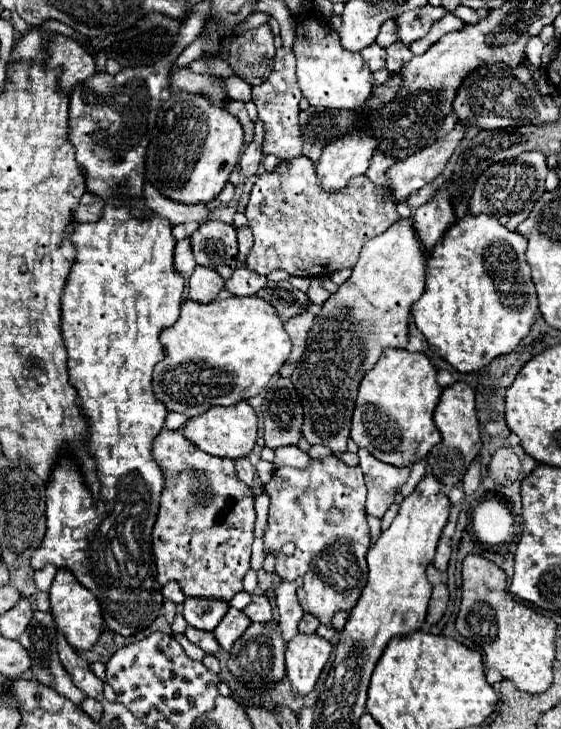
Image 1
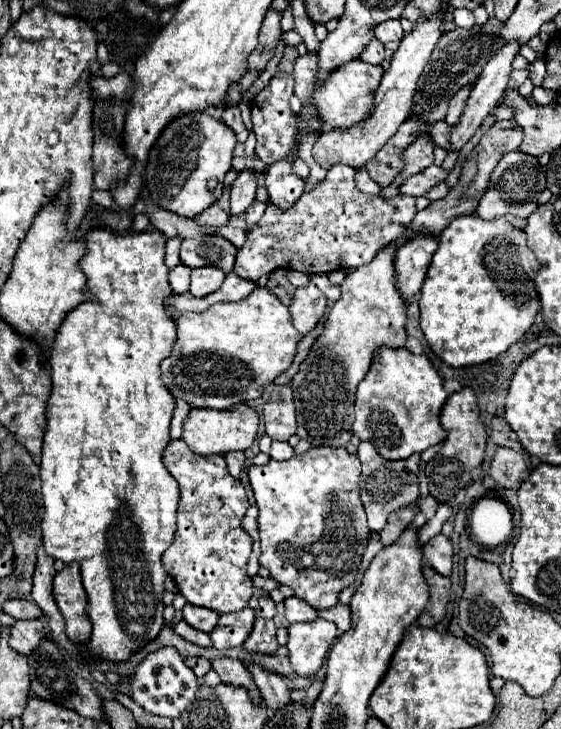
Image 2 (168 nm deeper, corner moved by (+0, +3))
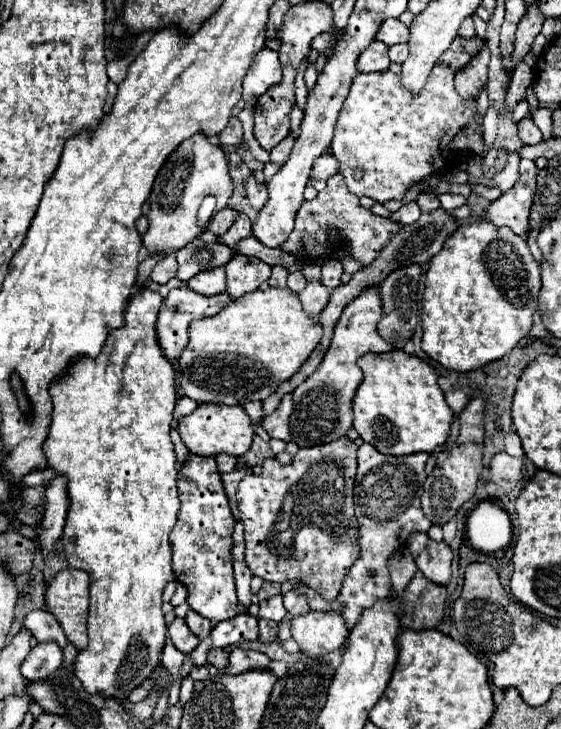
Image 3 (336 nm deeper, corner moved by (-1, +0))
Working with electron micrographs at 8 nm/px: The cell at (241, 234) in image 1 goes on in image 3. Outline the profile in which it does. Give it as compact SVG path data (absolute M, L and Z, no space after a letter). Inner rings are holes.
M250 176L248 180L246 180L246 198L248 198L248 202L250 202L250 206L252 208L256 208L256 210L260 210L264 204L266 204L266 200L268 200L268 192L266 192L266 186L264 184L258 184L256 180L254 180L254 176Z

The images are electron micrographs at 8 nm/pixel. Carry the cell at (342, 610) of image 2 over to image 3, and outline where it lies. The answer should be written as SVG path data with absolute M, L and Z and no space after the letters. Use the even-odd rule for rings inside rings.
M362 444L358 450L358 474L356 474L356 486L354 486L354 502L356 502L356 520L360 528L360 558L350 568L342 592L334 602L324 602L318 594L312 594L308 586L300 586L300 594L306 596L308 606L318 612L338 612L346 626L352 628L362 610L370 608L376 600L386 598L392 590L392 582L386 570L386 560L406 544L406 538L412 532L428 532L432 526L430 520L424 516L420 508L420 492L422 482L426 478L424 466L426 466L428 454L418 452L410 456L384 456L378 450L374 450L370 444Z

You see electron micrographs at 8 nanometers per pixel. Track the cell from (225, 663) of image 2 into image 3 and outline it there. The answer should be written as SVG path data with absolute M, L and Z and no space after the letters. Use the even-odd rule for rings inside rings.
M228 648L212 650L212 654L208 654L208 662L210 662L212 666L216 666L220 674L224 674L224 672L226 672L226 668L228 668L228 656L230 656Z

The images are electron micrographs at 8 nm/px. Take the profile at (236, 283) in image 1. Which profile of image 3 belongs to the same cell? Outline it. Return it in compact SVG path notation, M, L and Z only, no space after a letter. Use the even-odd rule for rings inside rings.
M178 288L170 290L170 294L164 298L160 314L158 314L158 342L168 352L168 360L176 364L176 358L180 358L180 350L188 344L188 324L196 318L214 316L222 306L228 306L232 302L232 296L228 292L220 292L216 296L200 296L190 288Z

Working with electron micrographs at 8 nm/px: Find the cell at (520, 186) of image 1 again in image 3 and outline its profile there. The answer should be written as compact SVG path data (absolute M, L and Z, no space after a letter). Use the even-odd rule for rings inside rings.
M520 160L520 178L518 182L504 192L498 200L490 202L484 216L496 226L508 226L518 236L526 234L528 218L530 218L530 206L536 192L536 174L538 168L534 160Z

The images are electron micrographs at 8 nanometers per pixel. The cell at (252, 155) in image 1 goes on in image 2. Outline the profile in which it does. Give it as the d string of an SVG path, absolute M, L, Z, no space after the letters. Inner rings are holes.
M249 169L241 171L235 183L231 185L231 217L239 217L247 211L247 207L255 201L255 187L255 173Z

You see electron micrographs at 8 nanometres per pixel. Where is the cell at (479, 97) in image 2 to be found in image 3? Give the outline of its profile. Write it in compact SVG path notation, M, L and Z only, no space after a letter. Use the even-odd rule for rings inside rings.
M524 14L522 16L518 30L516 30L514 50L510 54L512 66L518 66L524 60L524 56L530 52L530 46L542 28L542 22L544 22L544 18L540 18L540 14Z

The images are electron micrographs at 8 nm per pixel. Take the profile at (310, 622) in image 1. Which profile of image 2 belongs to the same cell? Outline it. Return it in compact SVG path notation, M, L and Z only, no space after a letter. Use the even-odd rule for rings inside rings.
M289 597L285 599L285 617L289 623L303 623L313 621L317 617L317 611L307 601L299 597Z

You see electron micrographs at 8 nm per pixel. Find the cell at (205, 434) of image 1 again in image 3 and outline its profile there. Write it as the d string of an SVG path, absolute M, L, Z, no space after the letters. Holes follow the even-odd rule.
M200 404L192 414L180 418L178 432L190 450L198 456L216 456L220 452L232 456L244 456L254 440L254 428L250 416L242 406L222 406L222 404Z

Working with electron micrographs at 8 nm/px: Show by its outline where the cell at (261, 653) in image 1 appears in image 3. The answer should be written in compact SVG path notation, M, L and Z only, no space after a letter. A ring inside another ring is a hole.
M258 618L258 626L260 626L260 642L268 644L268 642L276 642L278 640L278 624L272 620L264 620Z

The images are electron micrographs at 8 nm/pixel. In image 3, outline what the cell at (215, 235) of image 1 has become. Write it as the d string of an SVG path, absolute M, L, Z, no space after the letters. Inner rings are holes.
M190 242L176 252L178 258L178 274L176 278L188 282L202 270L212 270L218 266L226 266L232 260L232 250L220 242Z

